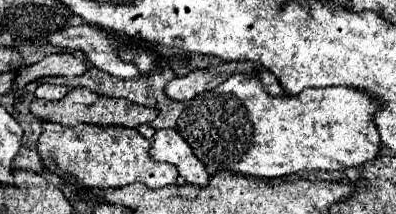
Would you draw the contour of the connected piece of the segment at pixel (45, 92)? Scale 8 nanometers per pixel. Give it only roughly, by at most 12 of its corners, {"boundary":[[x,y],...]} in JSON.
{"boundary":[[41,84],[35,98],[59,100],[67,94],[67,86]]}

